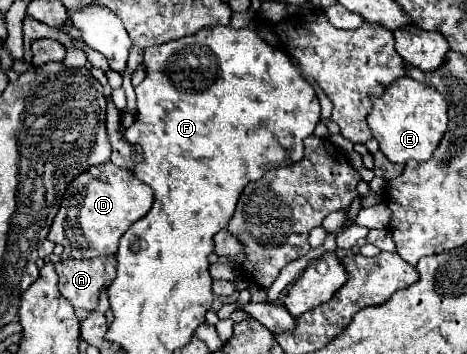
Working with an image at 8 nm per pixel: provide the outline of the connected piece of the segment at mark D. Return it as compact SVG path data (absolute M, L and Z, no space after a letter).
M112 162L90 166L86 172L82 172L68 184L62 196L60 210L50 226L48 238L56 244L62 244L64 252L72 258L110 256L118 250L122 234L152 208L152 202L152 188L140 182L130 170L122 170Z

